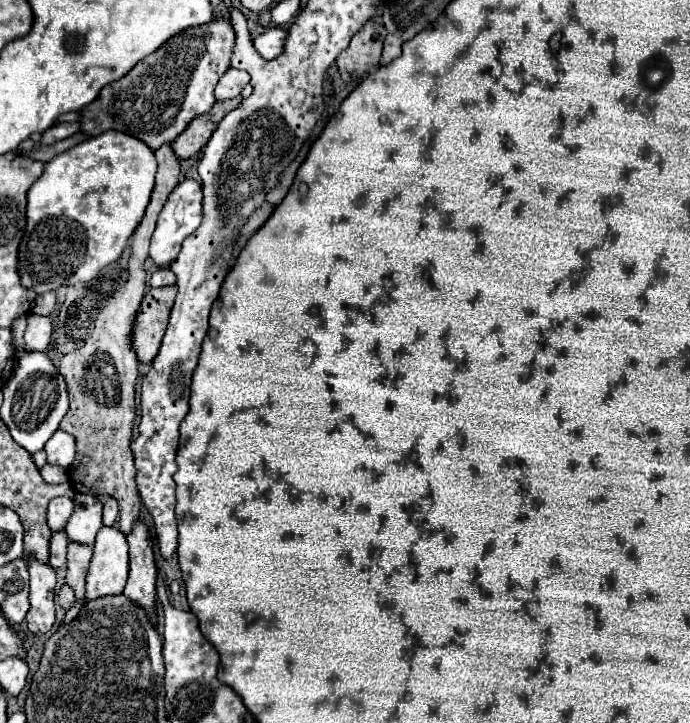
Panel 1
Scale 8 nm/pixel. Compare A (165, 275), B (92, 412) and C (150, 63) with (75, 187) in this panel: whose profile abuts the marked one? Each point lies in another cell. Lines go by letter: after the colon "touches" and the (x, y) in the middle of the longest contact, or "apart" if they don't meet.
A: apart
B: touches (149, 199)
C: touches (125, 134)

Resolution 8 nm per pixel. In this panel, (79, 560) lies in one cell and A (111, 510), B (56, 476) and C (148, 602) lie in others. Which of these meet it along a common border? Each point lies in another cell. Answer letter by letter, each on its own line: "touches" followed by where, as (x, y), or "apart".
A: apart
B: apart
C: apart

